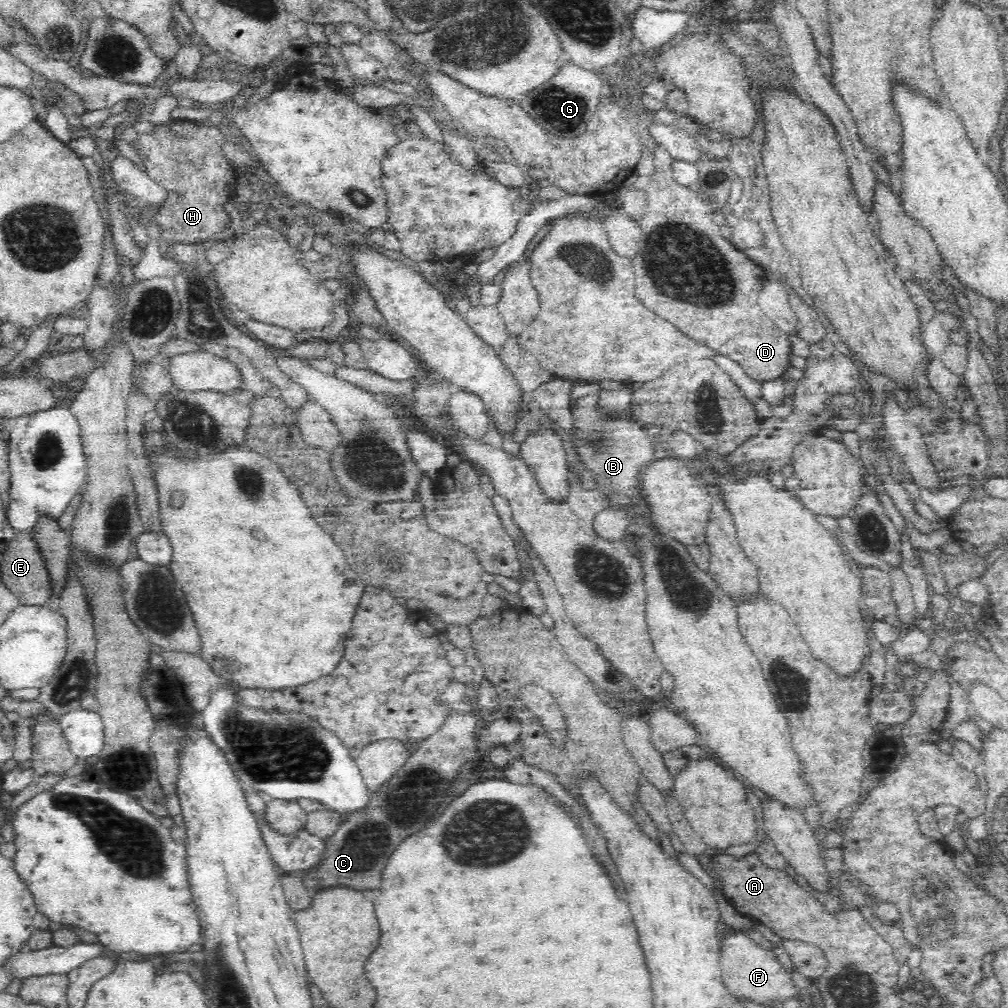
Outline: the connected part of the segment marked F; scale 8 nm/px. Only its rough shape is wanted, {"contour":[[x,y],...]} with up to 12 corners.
{"contour":[[742,931],[720,941],[728,990],[757,1004],[798,994],[776,954]]}

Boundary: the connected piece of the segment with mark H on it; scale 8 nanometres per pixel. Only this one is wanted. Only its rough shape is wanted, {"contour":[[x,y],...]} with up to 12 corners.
{"contour":[[186,120],[138,134],[171,202],[133,203],[169,244],[226,231],[237,174],[220,128]]}

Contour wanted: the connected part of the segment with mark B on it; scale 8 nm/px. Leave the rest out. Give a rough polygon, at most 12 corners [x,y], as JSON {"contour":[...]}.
{"contour":[[574,400],[572,448],[642,550],[646,624],[703,747],[804,811],[735,600],[652,523],[656,431]]}

